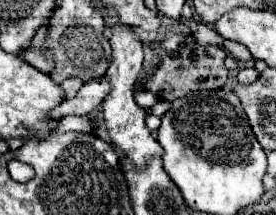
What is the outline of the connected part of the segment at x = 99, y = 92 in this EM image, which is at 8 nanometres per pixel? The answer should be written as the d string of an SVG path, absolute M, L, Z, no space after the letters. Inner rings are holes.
M104 77L98 79L98 81L90 81L78 91L78 95L74 99L64 101L58 107L54 107L46 115L46 119L56 121L56 119L62 119L62 117L68 117L68 115L90 115L94 109L100 107L102 99L106 97L106 91L110 91L110 85Z

